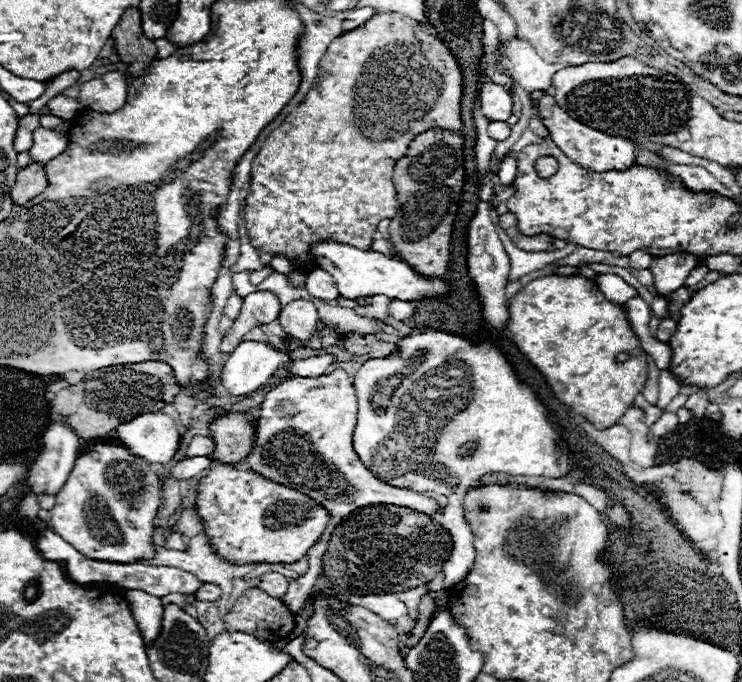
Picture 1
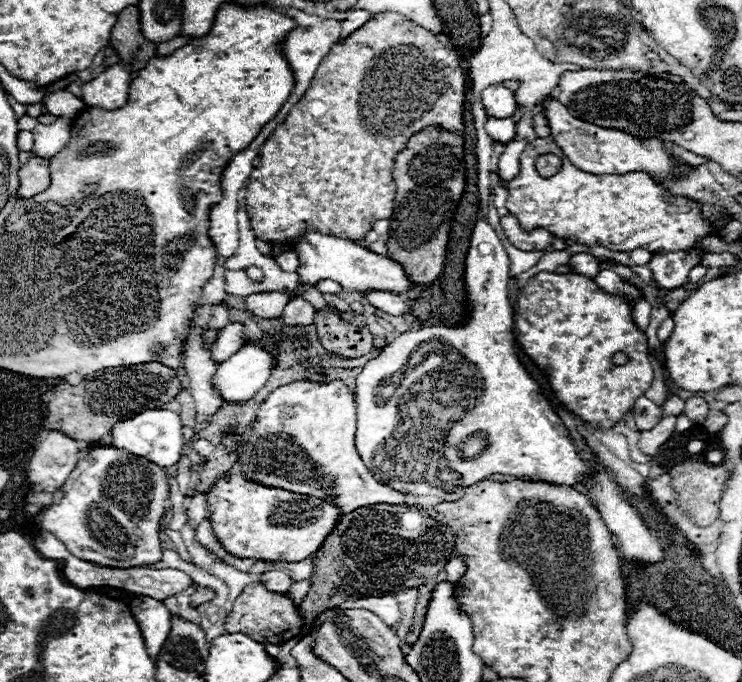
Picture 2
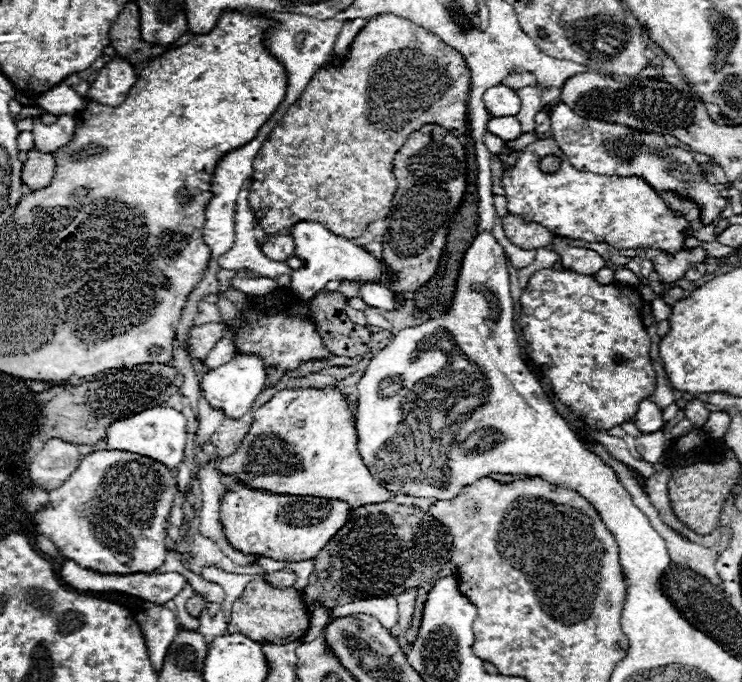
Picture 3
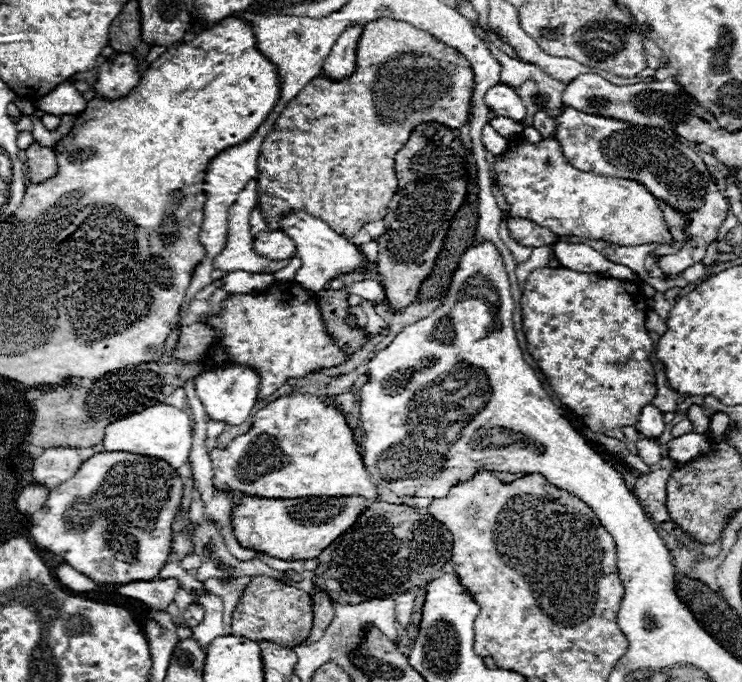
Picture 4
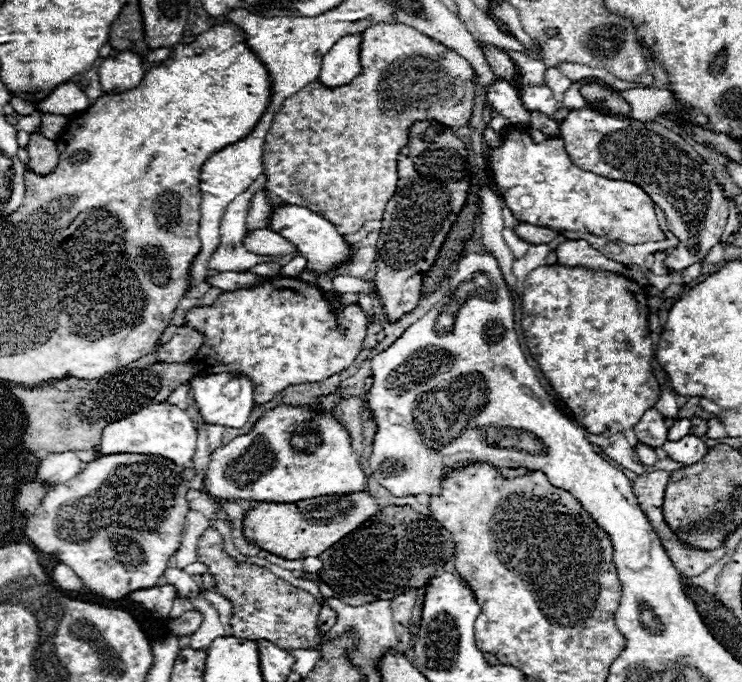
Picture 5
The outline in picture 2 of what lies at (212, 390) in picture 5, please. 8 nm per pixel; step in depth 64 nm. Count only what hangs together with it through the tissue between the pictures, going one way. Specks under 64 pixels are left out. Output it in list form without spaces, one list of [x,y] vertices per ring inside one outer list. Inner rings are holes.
[[[242,344],[226,362],[218,366],[214,384],[224,400],[246,402],[270,378],[276,358],[256,344]]]

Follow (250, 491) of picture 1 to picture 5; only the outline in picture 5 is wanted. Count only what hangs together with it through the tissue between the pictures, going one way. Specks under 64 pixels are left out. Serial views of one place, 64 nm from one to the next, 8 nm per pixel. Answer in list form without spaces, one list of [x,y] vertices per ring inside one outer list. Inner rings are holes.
[[[366,492],[354,494],[332,494],[332,496],[318,496],[310,500],[278,504],[278,502],[260,502],[252,510],[244,514],[242,530],[244,538],[258,548],[286,558],[286,560],[300,560],[308,556],[320,556],[338,538],[344,538],[352,530],[356,530],[364,520],[378,514],[378,504]]]

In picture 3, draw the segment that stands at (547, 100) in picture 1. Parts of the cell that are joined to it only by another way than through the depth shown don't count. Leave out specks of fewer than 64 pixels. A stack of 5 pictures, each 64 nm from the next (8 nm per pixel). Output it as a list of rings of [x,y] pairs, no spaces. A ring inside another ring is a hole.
[[[562,102],[548,108],[548,116],[552,124],[552,138],[558,142],[568,162],[578,170],[606,176],[642,176],[656,190],[678,190],[700,204],[704,224],[718,218],[724,210],[726,198],[722,198],[718,190],[704,180],[702,166],[694,162],[690,152],[668,146],[662,134],[646,134],[628,126],[582,118]]]

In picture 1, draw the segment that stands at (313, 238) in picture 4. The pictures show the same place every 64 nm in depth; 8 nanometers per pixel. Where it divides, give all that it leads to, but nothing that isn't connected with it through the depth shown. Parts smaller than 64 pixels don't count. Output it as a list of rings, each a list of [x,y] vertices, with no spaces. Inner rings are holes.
[[[316,244],[314,246],[314,258],[316,258],[316,268],[326,270],[338,288],[338,294],[346,300],[358,300],[358,298],[370,298],[376,294],[388,296],[388,298],[402,298],[408,302],[422,300],[422,298],[440,298],[448,296],[450,292],[450,282],[444,278],[426,278],[420,276],[412,266],[408,266],[402,260],[388,258],[380,252],[372,250],[360,250],[348,244]]]

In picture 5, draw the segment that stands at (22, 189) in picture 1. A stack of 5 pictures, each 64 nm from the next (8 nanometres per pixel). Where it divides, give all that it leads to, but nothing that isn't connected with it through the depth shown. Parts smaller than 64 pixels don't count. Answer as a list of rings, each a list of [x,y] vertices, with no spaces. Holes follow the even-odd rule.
[[[30,134],[30,144],[26,146],[30,162],[28,168],[34,174],[52,174],[58,166],[58,150],[56,142],[48,140],[44,134]]]

